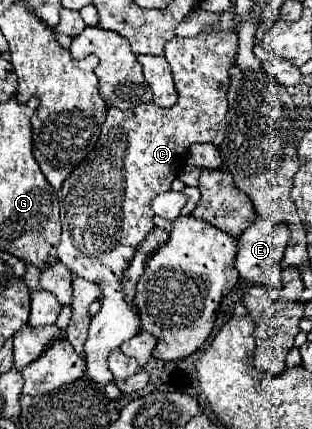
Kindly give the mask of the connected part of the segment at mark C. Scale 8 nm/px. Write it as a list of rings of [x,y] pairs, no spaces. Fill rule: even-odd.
[[[200,32],[192,38],[174,36],[166,44],[166,60],[172,68],[172,76],[178,93],[176,104],[172,108],[160,108],[154,102],[140,104],[132,110],[118,110],[110,108],[106,114],[106,122],[102,124],[102,134],[94,146],[94,150],[78,164],[78,170],[72,170],[70,176],[64,180],[62,188],[58,190],[60,200],[60,222],[62,222],[62,238],[58,244],[58,258],[60,262],[80,278],[96,282],[102,288],[102,308],[92,318],[86,348],[86,374],[100,386],[112,380],[108,370],[108,354],[120,348],[122,342],[130,340],[140,330],[138,312],[128,306],[126,294],[122,290],[124,272],[130,266],[136,250],[142,246],[144,238],[154,230],[152,224],[152,210],[150,200],[160,192],[170,190],[172,180],[178,176],[180,168],[184,166],[184,154],[194,142],[210,142],[220,146],[226,132],[226,82],[228,82],[228,68],[234,64],[238,52],[238,34],[236,32]]]

